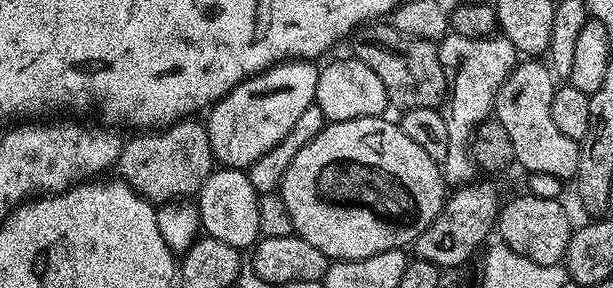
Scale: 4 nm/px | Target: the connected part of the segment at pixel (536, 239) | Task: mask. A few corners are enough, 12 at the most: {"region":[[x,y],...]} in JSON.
{"region":[[517,196],[498,211],[500,243],[560,265],[575,227],[560,199]]}

